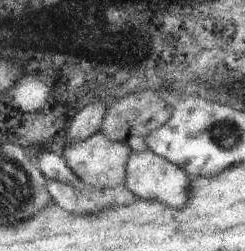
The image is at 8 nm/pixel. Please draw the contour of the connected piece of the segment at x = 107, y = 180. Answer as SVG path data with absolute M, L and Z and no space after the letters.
M102 132L78 143L68 142L63 149L63 157L69 168L83 182L95 189L112 189L119 185L125 185L128 175L126 166L132 154L133 150L127 143L113 141Z

